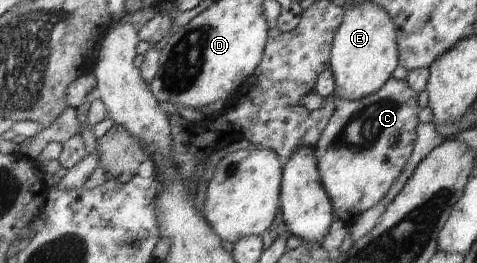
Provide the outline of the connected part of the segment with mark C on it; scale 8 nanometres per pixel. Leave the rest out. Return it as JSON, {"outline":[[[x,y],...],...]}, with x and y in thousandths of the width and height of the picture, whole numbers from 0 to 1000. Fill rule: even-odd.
{"outline":[[[816,293],[803,327],[782,357],[771,357],[748,380],[723,380],[698,350],[690,365],[700,414],[656,555],[669,684],[688,745],[700,821],[727,859],[740,852],[746,829],[769,791],[786,783],[824,700],[841,654],[864,574],[876,426],[874,354],[862,342],[841,300]]]}

